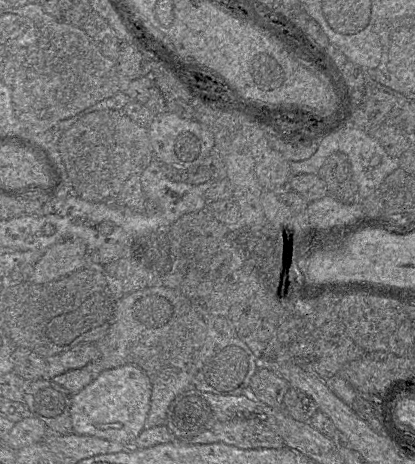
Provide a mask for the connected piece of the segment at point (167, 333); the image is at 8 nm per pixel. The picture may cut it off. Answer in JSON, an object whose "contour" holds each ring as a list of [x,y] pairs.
{"contour":[[[159,284],[125,294],[117,301],[114,320],[96,346],[102,355],[103,369],[131,364],[142,369],[150,379],[152,393],[145,428],[166,425],[170,404],[186,391],[199,390],[220,395],[248,393],[250,380],[259,368],[256,349],[238,336],[225,336],[216,330],[216,315],[192,303],[179,291]]]}

